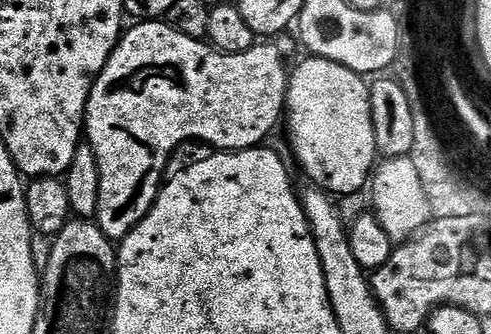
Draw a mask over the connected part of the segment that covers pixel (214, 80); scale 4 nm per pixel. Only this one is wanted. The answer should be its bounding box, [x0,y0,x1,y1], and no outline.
[85,21,289,241]

